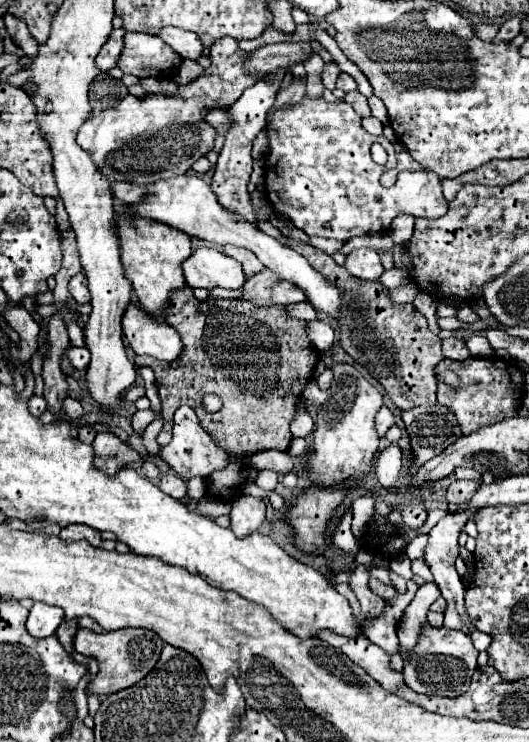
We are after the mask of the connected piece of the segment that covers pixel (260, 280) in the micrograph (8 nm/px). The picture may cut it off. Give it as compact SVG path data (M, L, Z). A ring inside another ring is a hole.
M270 269L260 271L258 275L250 277L244 283L244 297L256 305L288 305L306 301L306 293L300 291L300 287L294 287L294 283L278 279Z

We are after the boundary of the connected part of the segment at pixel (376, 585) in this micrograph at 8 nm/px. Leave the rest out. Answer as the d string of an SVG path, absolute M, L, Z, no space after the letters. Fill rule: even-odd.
M370 579L370 589L378 595L378 597L382 597L386 603L390 603L392 601L392 597L394 597L394 593L396 593L396 589L392 587L392 585L386 585L386 583L382 583L382 581L378 581L378 579Z

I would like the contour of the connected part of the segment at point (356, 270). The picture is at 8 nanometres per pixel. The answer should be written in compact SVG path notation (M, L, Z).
M354 249L346 255L346 263L344 269L358 277L358 279L366 279L366 281L378 281L380 275L384 273L384 267L380 263L380 257L374 249Z

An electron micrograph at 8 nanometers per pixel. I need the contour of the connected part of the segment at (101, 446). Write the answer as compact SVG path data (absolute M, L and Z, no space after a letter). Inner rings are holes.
M98 433L92 447L94 463L98 463L98 467L102 467L102 471L106 471L108 475L118 471L118 467L124 467L126 463L134 463L140 459L134 449L130 449L112 433Z

